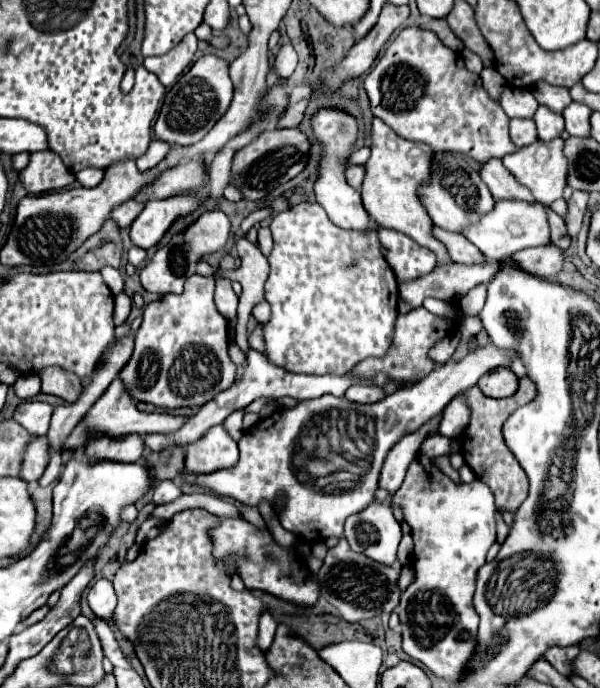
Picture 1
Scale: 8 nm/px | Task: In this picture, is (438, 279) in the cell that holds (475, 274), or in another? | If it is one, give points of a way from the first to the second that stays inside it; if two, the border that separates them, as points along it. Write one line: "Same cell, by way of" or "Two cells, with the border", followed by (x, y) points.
Same cell, by way of (456, 281)

